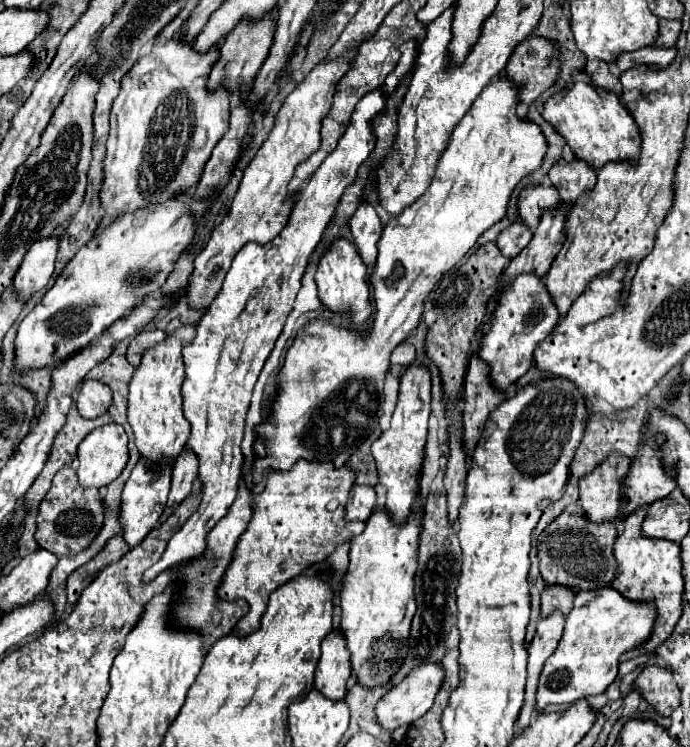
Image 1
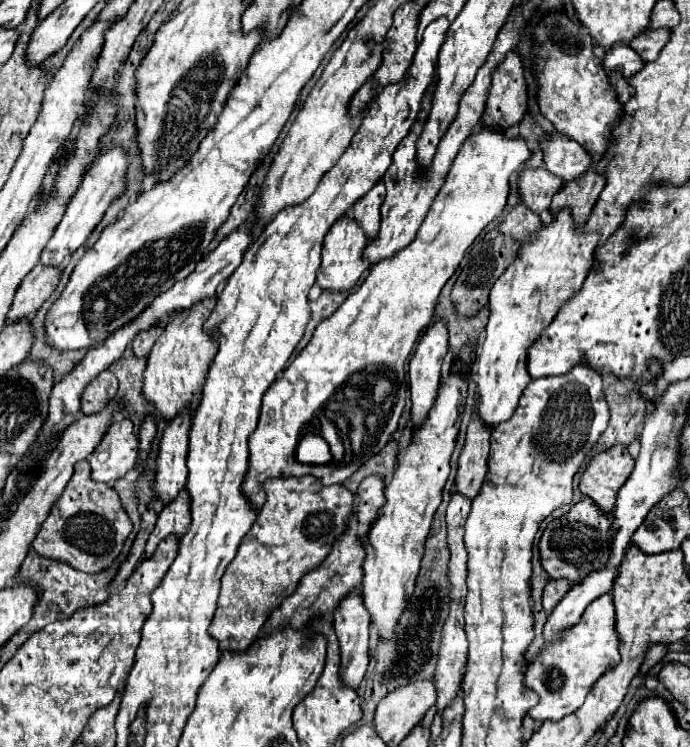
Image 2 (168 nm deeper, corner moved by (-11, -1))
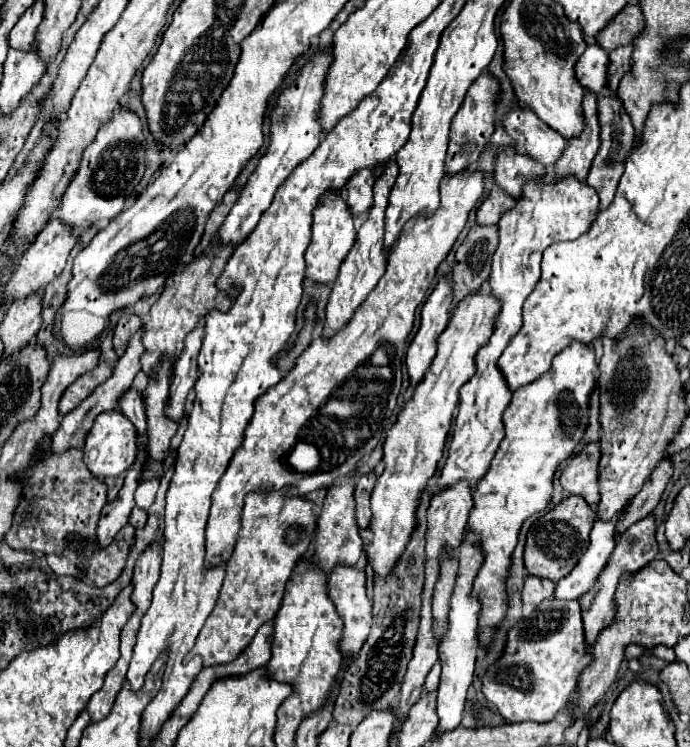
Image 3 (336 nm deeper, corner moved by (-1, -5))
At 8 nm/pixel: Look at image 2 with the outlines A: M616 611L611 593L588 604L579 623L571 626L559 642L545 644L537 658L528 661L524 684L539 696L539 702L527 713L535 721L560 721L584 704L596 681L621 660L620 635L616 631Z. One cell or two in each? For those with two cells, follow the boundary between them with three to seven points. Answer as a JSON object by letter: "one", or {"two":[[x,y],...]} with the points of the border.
{"A":"one"}

